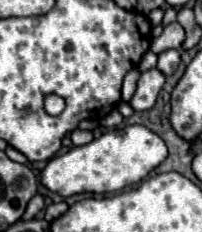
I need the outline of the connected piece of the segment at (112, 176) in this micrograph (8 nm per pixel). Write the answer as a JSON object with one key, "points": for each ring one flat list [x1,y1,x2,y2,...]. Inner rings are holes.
{"points":[[126,126,104,132,100,138,94,138,84,146,74,146,66,154,50,158,40,172,40,182,60,196,72,196,80,192,110,194,146,178,150,170,164,162,166,156,166,144,158,134,146,126]]}

